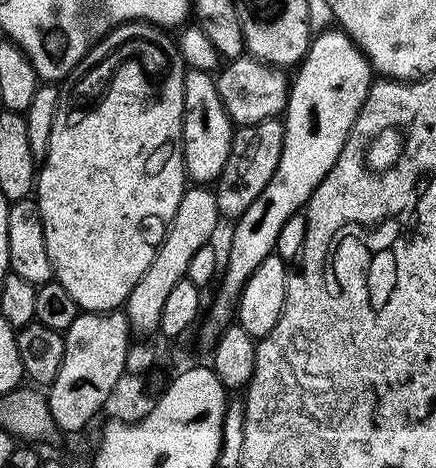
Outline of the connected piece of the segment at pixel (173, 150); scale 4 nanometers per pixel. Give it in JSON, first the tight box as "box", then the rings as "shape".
{"box":[34,20,186,312],"shape":[[[132,20],[129,24],[118,26],[107,32],[102,39],[78,62],[78,66],[59,85],[60,101],[58,114],[54,118],[54,130],[50,130],[50,146],[38,168],[34,198],[40,207],[42,222],[46,230],[46,254],[50,254],[52,274],[55,283],[66,286],[70,298],[79,308],[86,312],[115,312],[123,309],[126,298],[134,286],[138,286],[138,278],[146,274],[150,262],[154,262],[154,254],[162,242],[168,229],[168,223],[174,218],[174,210],[178,210],[178,202],[182,202],[182,194],[186,187],[184,170],[184,73],[186,65],[180,54],[177,41],[172,40],[167,31],[157,28],[155,24],[146,24],[142,20]]]}

